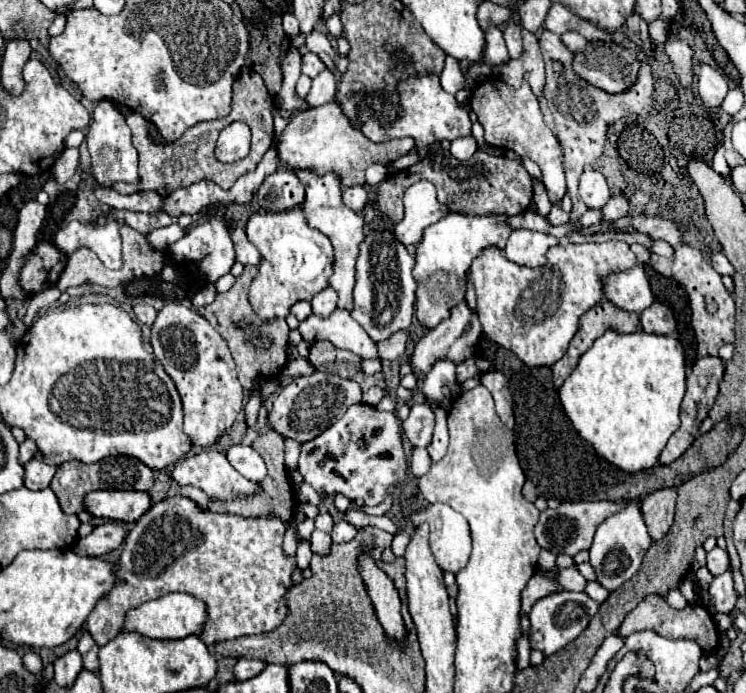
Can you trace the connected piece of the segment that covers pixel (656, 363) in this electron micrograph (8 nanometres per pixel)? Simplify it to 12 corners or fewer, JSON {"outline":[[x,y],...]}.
{"outline":[[608,329],[558,389],[628,473],[680,427],[678,339]]}

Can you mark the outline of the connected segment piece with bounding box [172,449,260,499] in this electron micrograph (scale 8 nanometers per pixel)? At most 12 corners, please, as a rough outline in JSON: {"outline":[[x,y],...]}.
{"outline":[[216,449],[174,463],[178,485],[212,499],[250,495],[244,479]]}

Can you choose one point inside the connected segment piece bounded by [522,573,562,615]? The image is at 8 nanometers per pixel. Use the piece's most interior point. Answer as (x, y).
(539, 586)

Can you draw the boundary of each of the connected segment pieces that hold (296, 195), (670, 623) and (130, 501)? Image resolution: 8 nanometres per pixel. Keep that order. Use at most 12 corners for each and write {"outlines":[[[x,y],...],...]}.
{"outlines":[[[278,169],[256,191],[258,207],[288,211],[304,201],[296,173]],[[644,599],[618,635],[656,631],[694,639],[704,653],[718,647],[718,629],[700,603],[672,609],[666,599]],[[92,491],[94,517],[134,523],[152,507],[142,491]]]}

